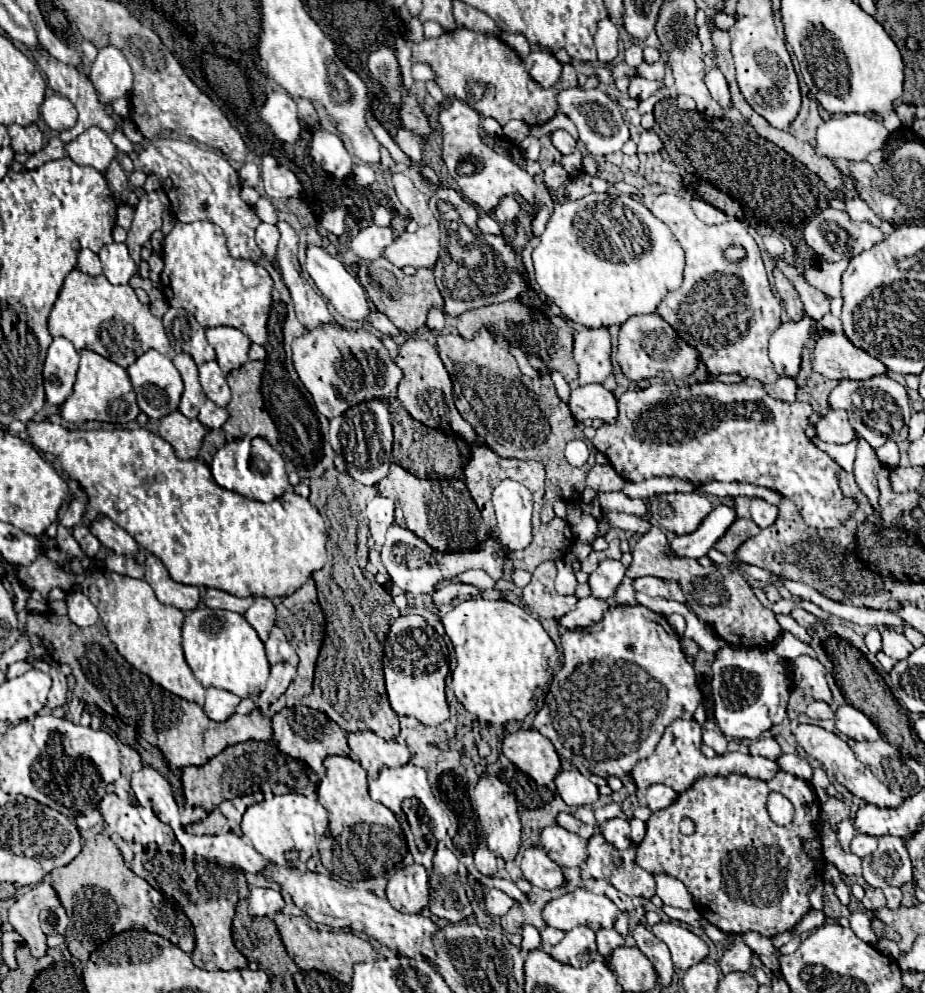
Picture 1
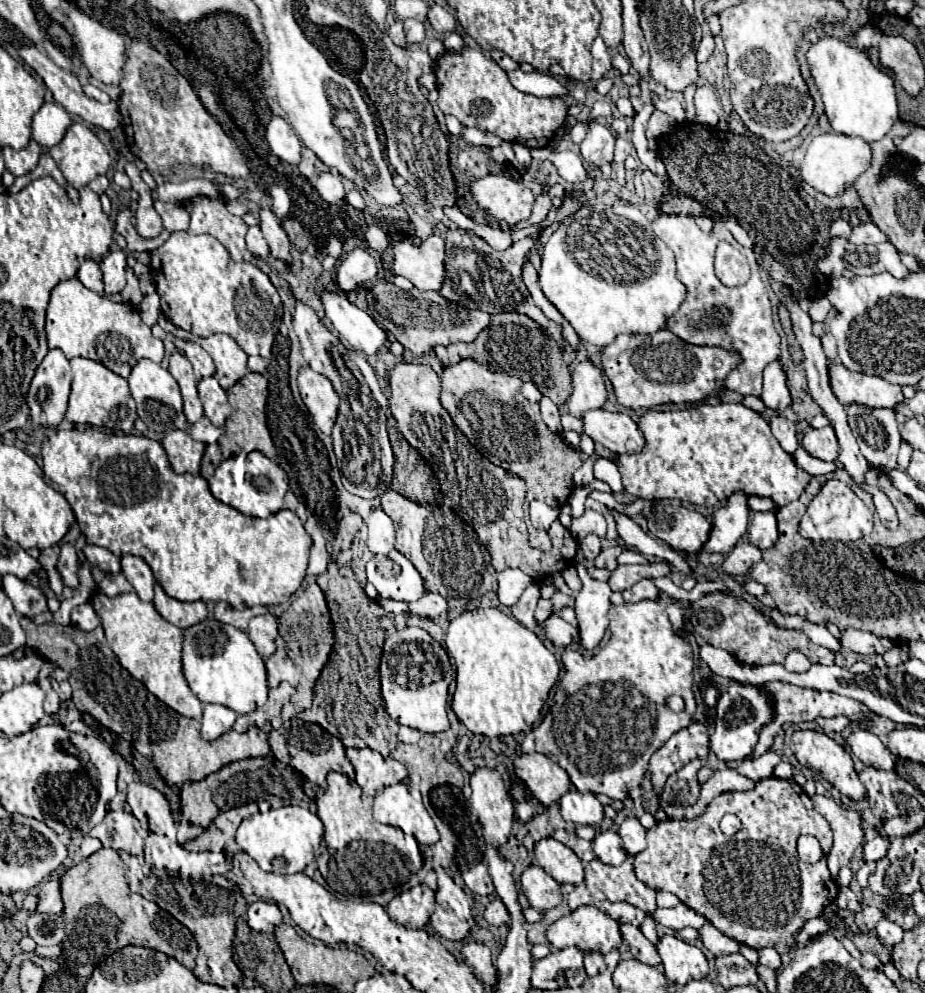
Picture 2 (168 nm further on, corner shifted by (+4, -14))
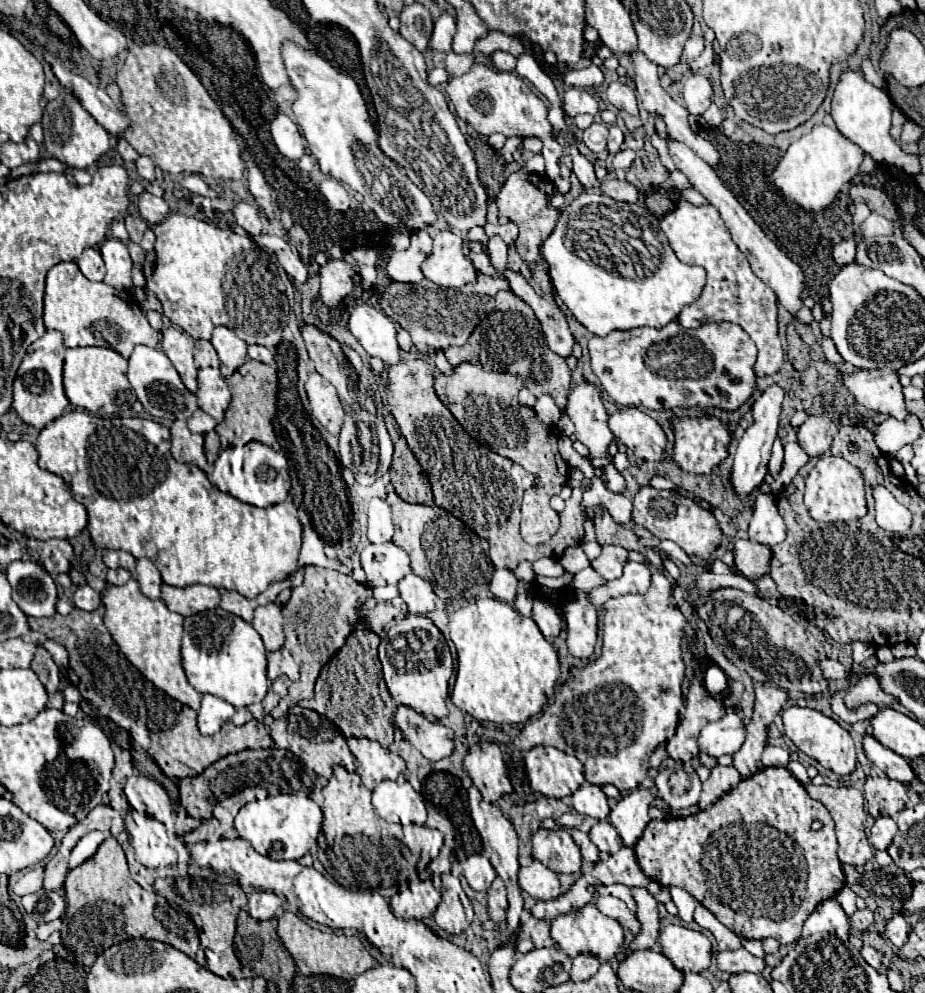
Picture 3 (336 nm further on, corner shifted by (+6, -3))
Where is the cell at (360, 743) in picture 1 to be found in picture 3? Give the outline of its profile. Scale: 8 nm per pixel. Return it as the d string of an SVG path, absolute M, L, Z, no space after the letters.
M347 739L351 753L357 759L357 775L361 777L367 789L375 789L381 781L393 779L395 775L403 773L403 765L395 767L389 751L383 749L377 741L371 739Z

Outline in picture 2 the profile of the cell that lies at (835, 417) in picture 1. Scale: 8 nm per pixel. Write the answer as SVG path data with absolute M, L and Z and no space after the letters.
M825 426L825 428L819 428L819 430L809 430L803 436L801 444L811 456L815 456L819 460L835 462L837 456L839 456L839 442L837 442L833 426Z

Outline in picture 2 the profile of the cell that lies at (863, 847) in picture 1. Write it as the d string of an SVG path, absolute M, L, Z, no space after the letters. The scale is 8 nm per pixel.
M877 836L863 846L863 860L865 862L877 862L885 856L887 848L889 848L889 840L883 836Z

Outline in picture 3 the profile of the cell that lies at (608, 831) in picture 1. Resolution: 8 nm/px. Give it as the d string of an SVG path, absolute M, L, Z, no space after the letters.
M597 821L591 827L589 837L597 845L597 849L603 851L603 853L617 853L623 847L617 829L609 821Z

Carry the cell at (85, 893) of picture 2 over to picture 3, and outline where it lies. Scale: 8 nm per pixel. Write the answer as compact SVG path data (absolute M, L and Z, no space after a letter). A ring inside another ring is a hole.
M113 837L105 839L91 859L69 871L65 879L65 897L67 913L63 915L63 945L75 955L79 963L87 967L91 967L93 961L111 945L133 937L157 939L161 943L173 945L189 957L195 957L199 949L197 927L193 927L193 921L185 919L185 915L181 917L175 911L173 923L159 923L160 917L167 916L165 907L171 906L164 897L155 897L153 891L149 893L137 881L133 881L127 869L125 853ZM187 921L189 925L185 925Z

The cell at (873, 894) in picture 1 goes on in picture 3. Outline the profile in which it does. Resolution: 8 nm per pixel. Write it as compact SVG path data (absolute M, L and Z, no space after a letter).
M857 909L851 917L851 925L853 925L853 929L857 931L857 933L865 933L871 925L873 925L873 911L869 911L869 909Z

